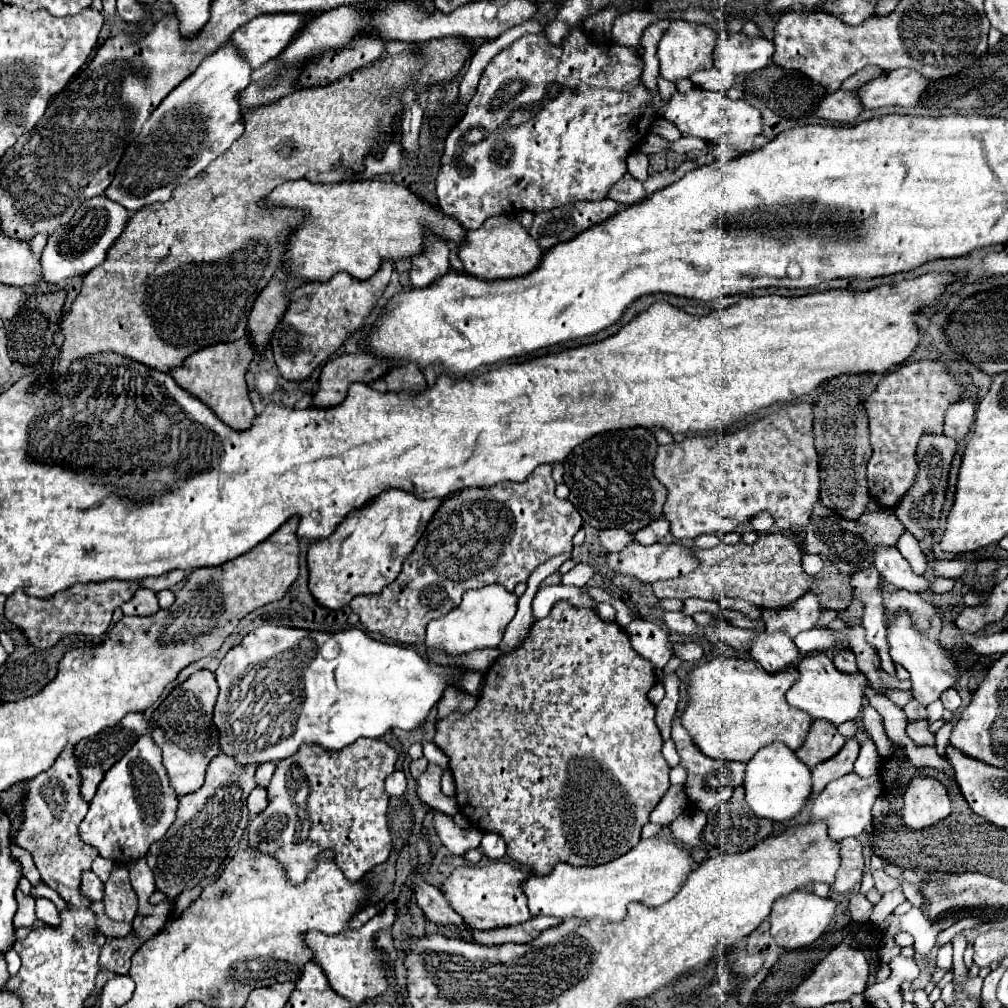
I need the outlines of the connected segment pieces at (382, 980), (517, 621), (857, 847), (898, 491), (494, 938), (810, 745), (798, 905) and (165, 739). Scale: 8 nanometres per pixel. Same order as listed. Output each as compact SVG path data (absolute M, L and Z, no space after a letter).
M390 902L382 914L368 920L360 930L342 930L336 936L326 936L320 932L304 934L304 942L306 942L308 950L312 952L312 962L316 962L324 970L324 974L330 982L330 988L336 994L340 994L342 998L346 998L354 1004L360 1004L368 998L382 994L388 988L388 978L382 968L382 954L372 944L372 938L374 938L376 930L392 926L396 922L396 918L398 918L398 910L396 910L394 902Z
M558 556L558 558L554 558L552 562L548 560L546 564L542 564L540 570L536 570L534 576L530 576L528 588L526 588L524 596L518 600L518 612L516 612L516 616L512 618L512 622L508 624L508 628L506 628L504 640L502 640L502 644L500 644L500 652L510 652L510 650L514 650L514 648L526 638L526 632L528 632L530 624L534 622L534 620L532 620L532 598L534 598L534 594L538 592L538 584L540 584L546 576L550 576L552 572L556 572L558 566L560 566L564 560L566 560L566 556Z
M844 838L840 844L840 868L836 872L836 882L832 884L832 892L850 892L854 890L864 872L862 844L856 838Z
M908 362L888 372L878 390L866 400L870 420L870 442L876 450L868 462L868 491L880 506L894 508L916 476L916 444L924 432L942 432L946 408L958 400L960 384L946 372L942 362Z
M538 916L532 918L524 924L518 926L506 926L506 928L494 928L494 930L474 930L470 928L466 932L466 940L472 940L476 944L484 944L484 946L494 946L494 944L504 944L504 942L516 942L516 944L524 944L534 940L540 932L544 932L550 926L560 924L560 920L548 918L548 916Z
M814 720L804 744L796 750L796 754L808 768L814 768L820 760L828 760L828 756L834 756L842 748L842 744L844 736L834 724L830 724L828 720Z
M794 890L776 900L776 904L770 912L770 924L772 924L770 932L776 940L776 944L784 950L796 950L796 948L808 946L826 932L826 928L830 926L830 922L836 916L836 908L838 908L838 904L832 898L820 898L820 896L804 892L804 890Z
M196 670L180 686L162 700L162 704L152 712L150 728L152 740L162 750L162 764L168 772L170 786L178 796L198 790L204 782L204 772L218 750L218 730L212 722L212 710L218 694L216 678L210 670Z

